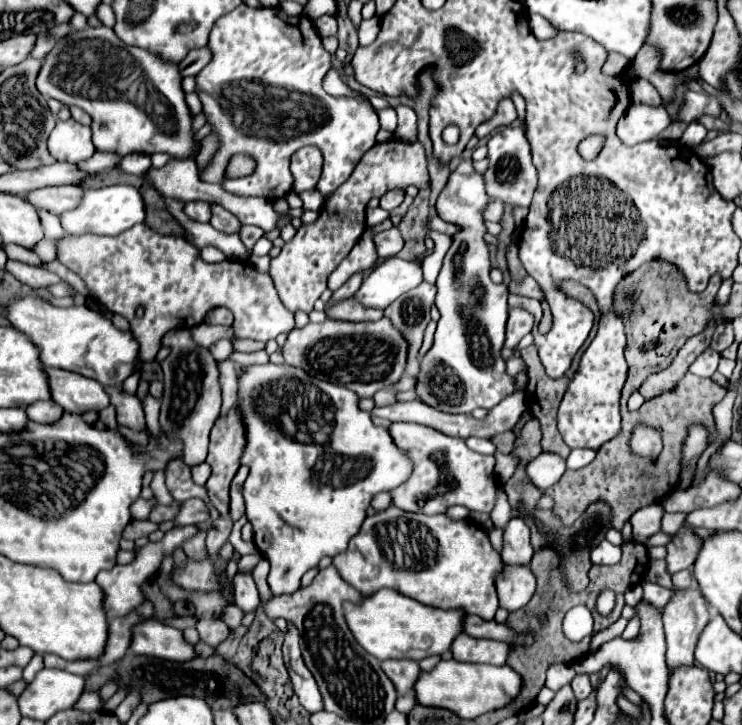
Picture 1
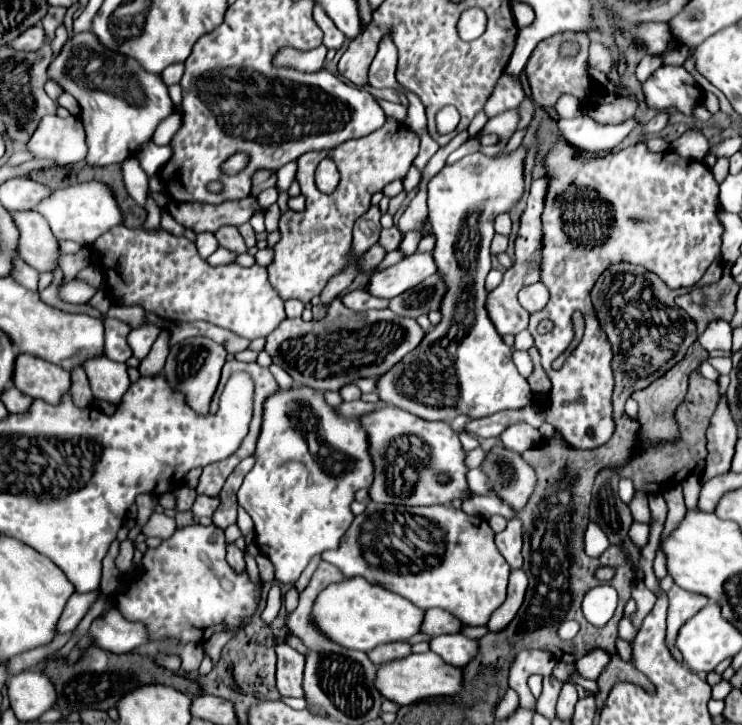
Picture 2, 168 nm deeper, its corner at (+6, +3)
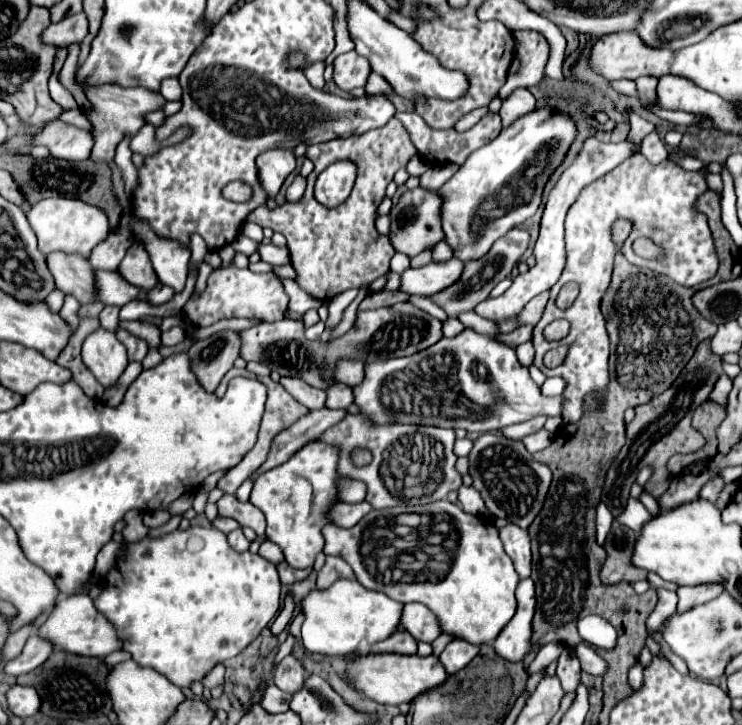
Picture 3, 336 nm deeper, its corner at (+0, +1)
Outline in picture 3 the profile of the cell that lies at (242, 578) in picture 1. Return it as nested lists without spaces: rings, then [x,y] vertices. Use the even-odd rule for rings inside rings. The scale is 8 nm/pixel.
[[[241,529],[231,531],[231,533],[227,535],[227,539],[229,539],[229,545],[231,545],[235,551],[247,551],[247,549],[249,549],[249,541],[247,541],[247,537],[243,535]]]

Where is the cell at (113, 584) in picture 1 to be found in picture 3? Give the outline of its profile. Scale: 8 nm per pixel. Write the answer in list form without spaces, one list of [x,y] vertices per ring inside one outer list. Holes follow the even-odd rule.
[[[31,635],[27,639],[21,655],[5,663],[5,673],[7,675],[13,675],[13,677],[19,677],[23,673],[29,673],[35,667],[39,667],[51,653],[53,653],[53,649],[51,649],[51,645],[47,641],[43,641],[37,635]]]

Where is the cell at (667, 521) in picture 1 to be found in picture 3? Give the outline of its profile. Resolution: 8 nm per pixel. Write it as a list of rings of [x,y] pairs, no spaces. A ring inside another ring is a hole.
[[[715,477],[715,479],[711,479],[703,489],[701,489],[701,497],[705,497],[705,499],[709,499],[709,501],[717,501],[719,499],[719,493],[721,493],[721,489],[725,487],[725,481],[721,479],[721,477]]]

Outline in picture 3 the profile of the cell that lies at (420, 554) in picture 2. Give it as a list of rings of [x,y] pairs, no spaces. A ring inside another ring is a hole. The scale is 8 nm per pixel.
[[[447,499],[427,505],[399,505],[383,511],[369,511],[355,527],[343,529],[337,525],[323,527],[325,555],[341,555],[355,571],[357,581],[373,591],[381,591],[399,603],[423,603],[439,619],[441,633],[465,639],[473,645],[491,645],[503,627],[513,619],[517,601],[515,589],[519,575],[511,559],[503,551],[497,527],[485,517],[465,513],[459,505]],[[419,515],[417,525],[409,525],[409,517]]]

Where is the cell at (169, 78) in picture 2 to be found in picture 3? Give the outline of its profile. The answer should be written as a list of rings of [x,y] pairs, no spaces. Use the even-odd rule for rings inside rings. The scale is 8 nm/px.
[[[175,77],[165,79],[165,81],[161,83],[161,91],[159,91],[159,93],[161,93],[163,99],[167,99],[167,101],[179,101],[179,99],[181,99],[181,85],[179,85],[179,81],[177,81]]]

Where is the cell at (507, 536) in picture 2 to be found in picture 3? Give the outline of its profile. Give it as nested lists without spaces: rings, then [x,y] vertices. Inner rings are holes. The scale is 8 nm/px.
[[[503,525],[499,529],[503,549],[511,557],[515,571],[519,573],[521,579],[527,579],[531,575],[531,543],[529,543],[529,533],[517,525]]]

